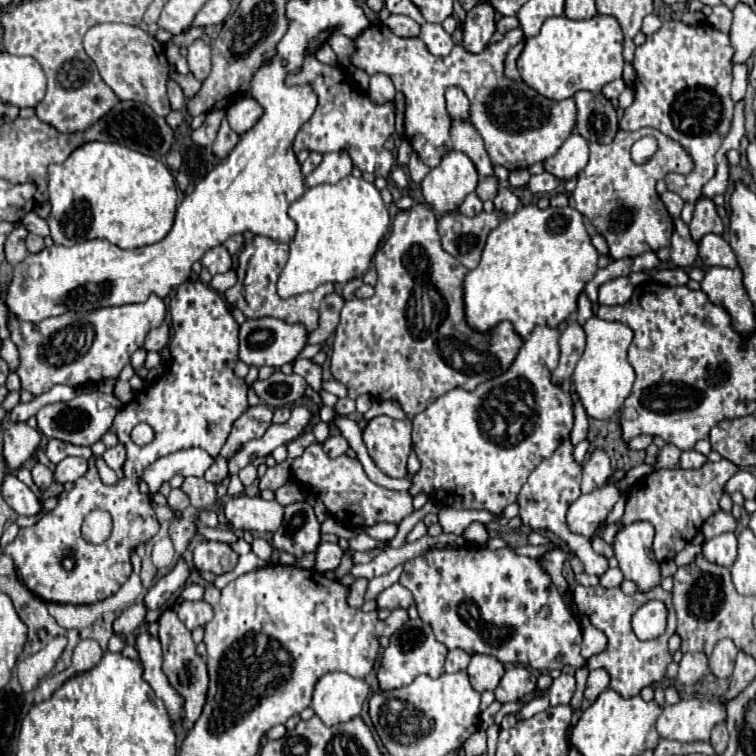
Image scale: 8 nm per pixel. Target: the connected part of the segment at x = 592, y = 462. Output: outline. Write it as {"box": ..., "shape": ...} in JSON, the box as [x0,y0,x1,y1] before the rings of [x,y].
{"box":[582,449,612,493],"shape":[[[594,449],[590,453],[590,457],[584,461],[584,473],[582,473],[582,493],[594,491],[596,487],[602,487],[604,483],[608,483],[612,467],[610,467],[610,459],[606,455],[604,449]]]}

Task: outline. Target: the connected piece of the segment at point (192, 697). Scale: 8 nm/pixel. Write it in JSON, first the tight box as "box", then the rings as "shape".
{"box":[158,611,208,723],"shape":[[[164,611],[162,617],[158,619],[160,623],[160,633],[158,639],[162,643],[162,653],[164,653],[164,665],[162,671],[168,677],[170,685],[176,689],[180,697],[184,697],[184,711],[188,723],[196,723],[196,719],[202,715],[206,695],[208,695],[208,667],[202,655],[196,651],[196,643],[190,637],[190,631],[184,627],[184,623],[176,617],[174,611]]]}

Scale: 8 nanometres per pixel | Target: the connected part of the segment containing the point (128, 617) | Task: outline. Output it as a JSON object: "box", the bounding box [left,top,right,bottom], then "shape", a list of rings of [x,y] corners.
{"box":[114,601,146,633],"shape":[[[140,601],[140,603],[134,603],[130,607],[126,607],[122,611],[122,615],[116,619],[114,623],[114,633],[132,633],[136,629],[140,629],[144,625],[144,617],[146,617],[146,605]]]}

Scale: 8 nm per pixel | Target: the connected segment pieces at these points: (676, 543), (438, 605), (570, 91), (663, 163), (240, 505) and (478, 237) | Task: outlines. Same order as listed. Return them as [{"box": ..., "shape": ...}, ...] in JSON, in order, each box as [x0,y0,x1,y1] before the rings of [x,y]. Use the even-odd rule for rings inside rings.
[{"box":[602,459,738,561],"shape":[[[726,459],[718,463],[706,463],[700,469],[660,469],[648,473],[644,479],[638,479],[628,495],[626,501],[626,513],[620,523],[608,525],[606,531],[602,531],[602,539],[606,543],[612,543],[616,531],[620,525],[628,525],[632,521],[650,521],[654,525],[655,536],[653,543],[656,543],[656,559],[668,561],[674,559],[674,555],[684,549],[686,543],[692,541],[692,537],[700,531],[702,523],[720,511],[718,499],[724,493],[724,483],[738,471],[734,463],[728,463]]]},{"box":[400,545,584,671],"shape":[[[466,545],[460,549],[434,547],[424,555],[404,563],[400,585],[412,591],[418,615],[426,623],[430,623],[436,639],[448,649],[460,647],[468,655],[486,653],[500,659],[502,663],[522,663],[538,671],[562,669],[564,665],[572,665],[574,669],[578,669],[584,665],[584,659],[580,655],[580,627],[536,559],[516,555],[508,547],[498,551],[474,545]]]},{"box":[518,15,622,101],"shape":[[[596,15],[586,21],[550,17],[536,37],[526,39],[518,59],[520,77],[534,91],[554,101],[574,97],[576,91],[598,93],[606,83],[622,77],[622,39],[618,21],[608,15]]]},{"box":[570,127,694,259],"shape":[[[652,127],[618,131],[610,145],[590,145],[590,161],[578,175],[576,189],[570,195],[570,207],[590,219],[596,231],[606,239],[612,259],[638,257],[648,251],[658,251],[662,247],[670,247],[674,223],[656,193],[656,181],[664,179],[668,173],[686,175],[690,171],[694,171],[694,161],[688,151],[674,139],[668,139],[664,133]],[[644,135],[654,135],[660,141],[660,149],[648,163],[636,165],[630,159],[630,147]]]},{"box":[224,497,284,533],"shape":[[[232,497],[224,507],[226,519],[234,529],[250,533],[274,533],[284,521],[284,507],[262,497]]]},{"box":[438,209,504,269],"shape":[[[498,209],[492,213],[482,211],[474,217],[466,217],[458,211],[444,213],[438,221],[438,233],[442,237],[444,251],[456,257],[466,269],[474,269],[480,261],[488,233],[500,225],[502,219],[504,211]]]}]

